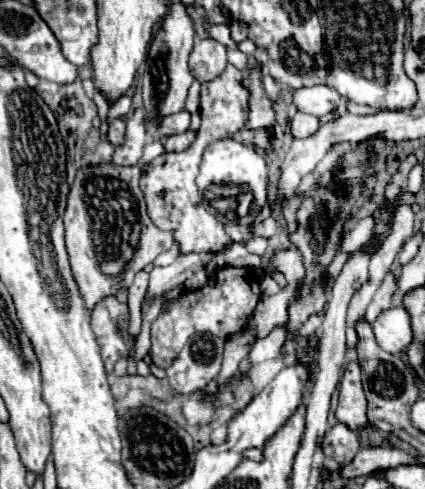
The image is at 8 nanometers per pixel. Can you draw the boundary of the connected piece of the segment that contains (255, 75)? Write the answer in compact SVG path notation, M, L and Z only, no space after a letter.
M250 65L246 69L246 77L244 77L244 83L242 83L250 97L248 97L248 105L246 105L246 113L248 113L248 119L246 119L246 129L252 129L252 131L264 131L270 139L274 137L274 101L266 95L266 89L264 89L264 83L262 83L262 71L254 65Z

